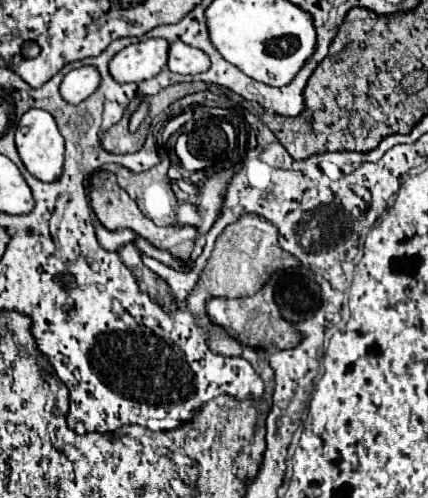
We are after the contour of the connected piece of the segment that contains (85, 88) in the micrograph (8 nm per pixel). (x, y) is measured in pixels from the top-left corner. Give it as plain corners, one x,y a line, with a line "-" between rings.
82,66
78,70
70,70
64,76
64,80
60,84
60,92
62,92
62,98
66,102
80,104
98,86
100,86
100,72
94,66

